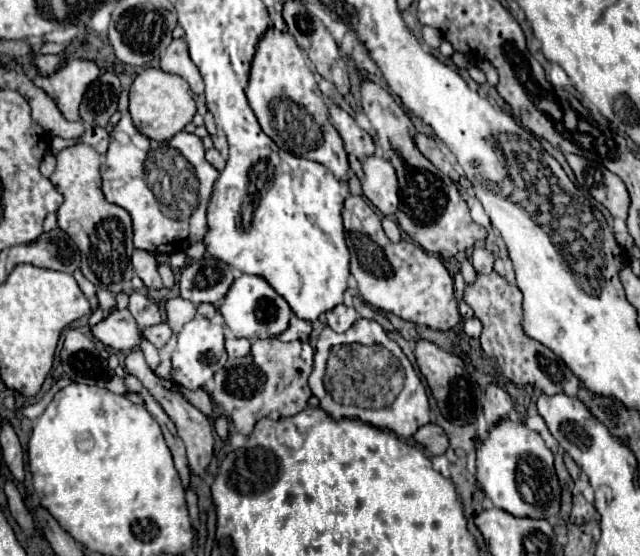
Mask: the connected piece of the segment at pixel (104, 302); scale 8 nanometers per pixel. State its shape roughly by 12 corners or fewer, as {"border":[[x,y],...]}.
{"border":[[99,288],[97,296],[105,316],[111,309],[117,308],[113,294]]}

